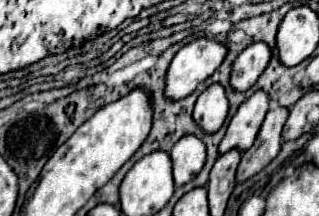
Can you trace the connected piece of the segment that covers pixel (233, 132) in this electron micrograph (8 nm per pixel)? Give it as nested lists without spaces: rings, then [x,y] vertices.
[[[256,91],[250,99],[246,99],[238,107],[238,111],[230,119],[226,135],[220,143],[220,153],[230,151],[232,147],[238,147],[242,151],[252,147],[252,143],[260,131],[260,125],[268,113],[268,103],[270,103],[270,99],[268,99],[266,91]]]

